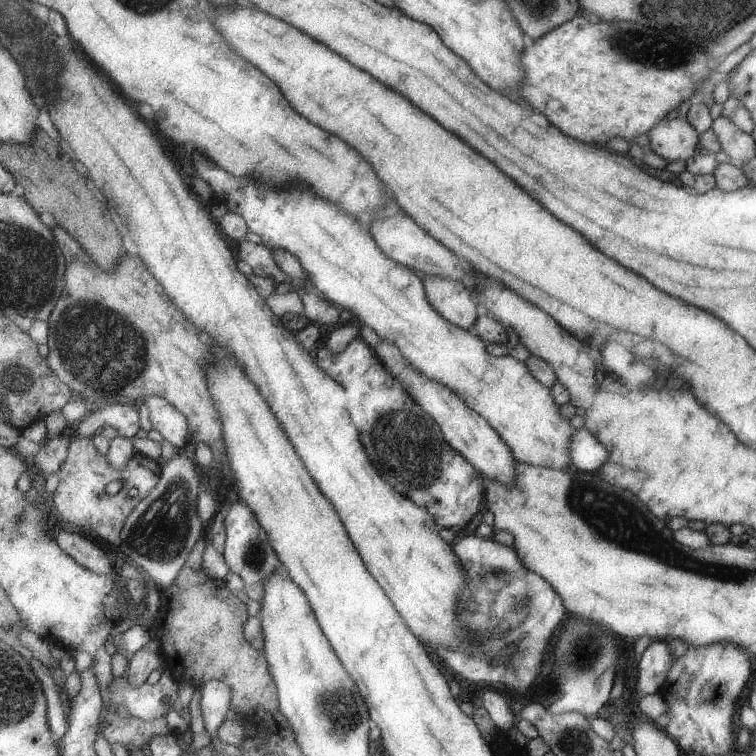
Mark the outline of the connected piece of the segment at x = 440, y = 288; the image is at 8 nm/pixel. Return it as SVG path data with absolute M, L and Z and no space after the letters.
M423 276L430 306L457 327L472 331L481 310L473 292L462 283L440 277Z

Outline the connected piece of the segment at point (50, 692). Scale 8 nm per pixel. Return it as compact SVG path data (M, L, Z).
M34 656L31 661L34 670L43 682L47 697L49 698L50 722L58 742L63 742L63 738L70 732L71 722L65 709L54 673L51 668L44 664L38 657Z

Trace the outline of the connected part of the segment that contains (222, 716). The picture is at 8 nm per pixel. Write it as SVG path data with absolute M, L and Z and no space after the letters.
M214 679L198 686L201 690L201 708L208 730L216 742L219 742L220 727L228 721L228 712L233 708L234 691L221 680Z

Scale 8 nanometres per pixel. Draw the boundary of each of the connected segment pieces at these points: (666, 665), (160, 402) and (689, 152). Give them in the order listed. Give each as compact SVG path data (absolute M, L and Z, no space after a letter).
M655 641L644 651L638 662L636 690L639 694L658 693L666 680L675 656L671 655L667 641Z
M163 396L150 397L146 403L151 406L156 430L170 441L176 450L184 452L184 448L188 446L190 434L192 434L188 417Z
M663 118L650 132L650 150L670 163L692 158L700 149L700 135L687 121Z

